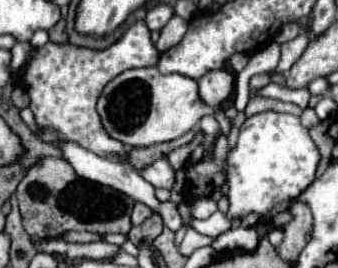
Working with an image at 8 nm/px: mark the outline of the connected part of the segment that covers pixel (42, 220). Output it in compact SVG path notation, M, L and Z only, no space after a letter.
M44 157L30 167L16 187L16 197L22 213L22 225L28 235L42 239L62 237L66 231L90 231L90 233L128 233L130 211L134 201L120 191L80 179L70 163L58 157Z

